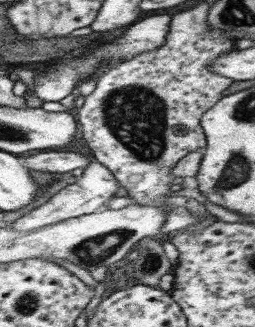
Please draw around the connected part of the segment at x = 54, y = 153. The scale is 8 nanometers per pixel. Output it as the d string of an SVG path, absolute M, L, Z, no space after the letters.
M68 149L40 151L21 160L29 170L49 173L65 173L89 165L89 156Z

